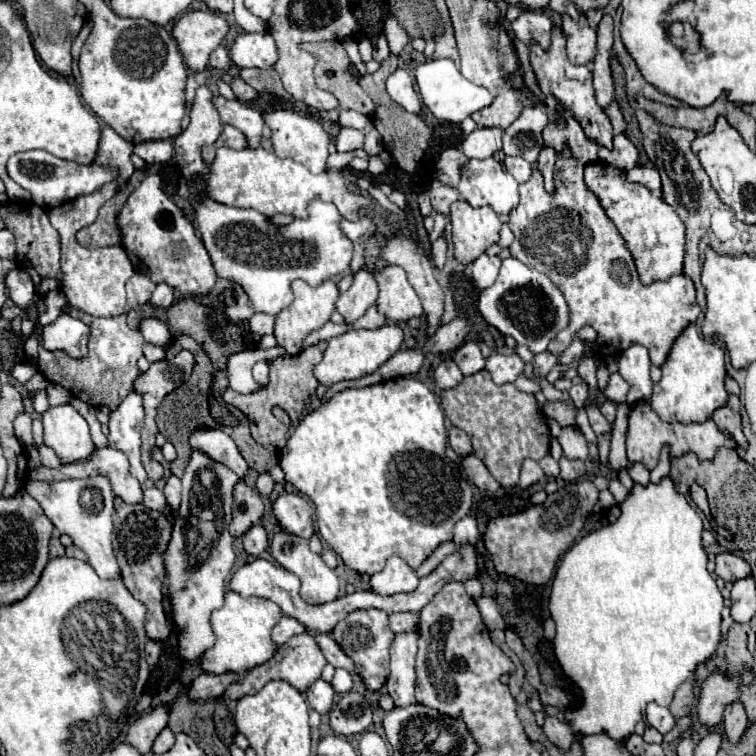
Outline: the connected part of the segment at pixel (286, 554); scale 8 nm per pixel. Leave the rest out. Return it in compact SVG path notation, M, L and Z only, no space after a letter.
M279 530L271 538L269 554L291 574L295 574L301 580L301 598L309 604L325 604L329 600L335 600L339 596L339 578L331 568L325 566L325 562L319 558L319 554L309 550L309 542L301 536L293 536L285 530Z

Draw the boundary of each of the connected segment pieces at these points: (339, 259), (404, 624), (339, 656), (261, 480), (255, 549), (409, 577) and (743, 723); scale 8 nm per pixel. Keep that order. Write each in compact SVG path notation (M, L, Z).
M189 198L189 204L195 210L195 220L217 278L239 282L255 312L279 314L293 302L293 280L305 280L309 286L319 286L339 276L351 262L353 240L339 228L343 216L333 202L323 202L319 198L311 200L307 218L295 218L287 226L275 226L257 210L233 208L209 198Z
M417 612L391 614L391 616L389 616L389 624L391 624L391 630L393 630L395 634L415 632L415 630L417 630L417 624L419 624L419 614L417 614Z
M317 634L315 642L321 648L321 652L329 664L333 664L335 668L345 668L345 670L353 672L353 668L355 668L353 662L349 660L349 656L345 656L345 652L337 646L337 642L329 634Z
M269 472L259 474L259 478L257 478L257 490L259 490L259 494L261 496L269 496L273 492L273 488L275 488L275 480L271 478L271 474Z
M253 526L245 532L243 536L243 548L247 554L251 556L259 556L267 550L269 546L269 538L267 538L267 532L263 526Z
M391 556L387 560L387 566L381 572L373 574L369 580L371 590L381 596L413 592L417 584L419 584L419 578L415 576L415 570L409 568L409 564L405 564L405 560L401 560L399 556Z
M735 702L731 706L725 708L725 716L723 716L723 726L725 726L725 736L731 744L737 744L739 738L743 736L745 728L747 728L747 714L741 702Z

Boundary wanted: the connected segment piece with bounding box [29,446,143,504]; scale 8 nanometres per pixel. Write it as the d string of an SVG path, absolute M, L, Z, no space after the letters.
M111 446L95 448L87 458L75 460L71 464L59 468L37 468L29 474L29 478L45 480L45 482L59 482L59 480L73 480L73 478L89 478L89 476L107 476L111 482L113 492L123 498L127 504L137 504L143 500L143 490L139 480L131 476L127 456Z

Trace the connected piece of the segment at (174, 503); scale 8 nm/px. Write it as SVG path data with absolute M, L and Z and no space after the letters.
M171 476L163 488L167 500L169 500L169 506L171 510L177 510L179 508L179 502L181 502L181 480L177 476Z

